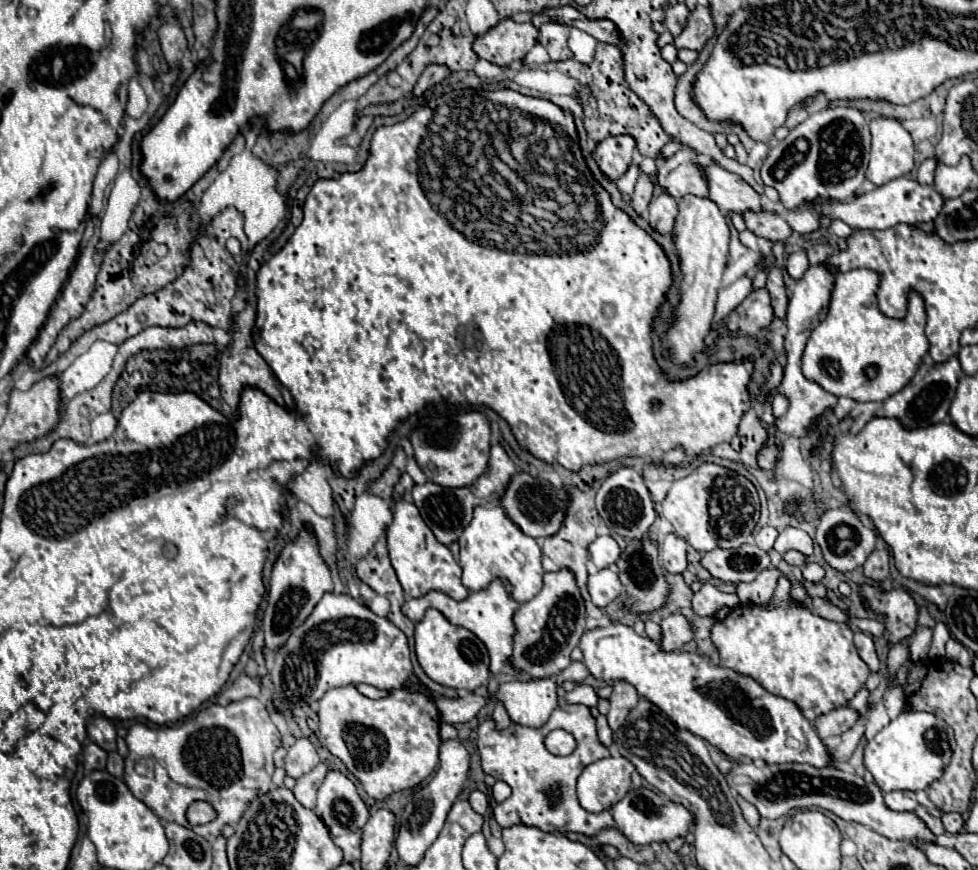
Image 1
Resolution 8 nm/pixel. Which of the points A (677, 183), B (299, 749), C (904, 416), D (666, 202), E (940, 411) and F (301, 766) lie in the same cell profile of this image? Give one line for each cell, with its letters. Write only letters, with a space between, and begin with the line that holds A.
A
B F
C E
D

